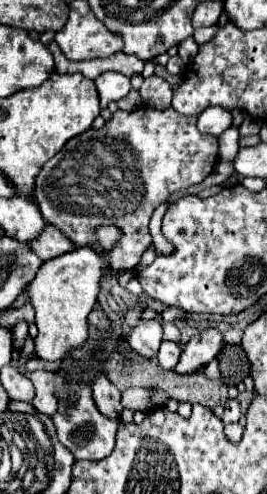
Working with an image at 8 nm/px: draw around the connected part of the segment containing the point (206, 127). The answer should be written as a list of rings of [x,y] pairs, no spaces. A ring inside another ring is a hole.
[[[208,107],[200,117],[198,117],[198,129],[202,133],[210,135],[222,135],[228,127],[232,125],[232,113],[222,109],[222,107]]]

